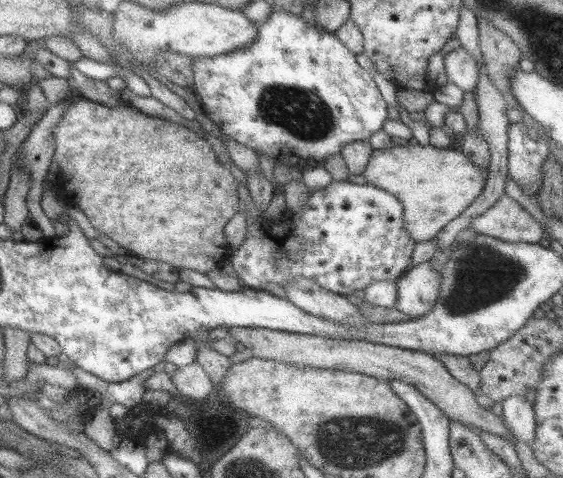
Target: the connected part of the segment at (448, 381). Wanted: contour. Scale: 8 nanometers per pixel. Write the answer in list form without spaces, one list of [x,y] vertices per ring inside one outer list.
[[[230,326],[228,334],[234,336],[233,341],[244,345],[246,351],[250,350],[255,358],[320,369],[350,370],[354,373],[375,377],[378,380],[404,381],[413,385],[449,420],[484,430],[485,433],[502,437],[513,444],[515,442],[504,421],[495,416],[492,411],[482,409],[476,403],[476,395],[481,394],[479,371],[473,369],[467,356],[434,355],[434,353],[429,354],[424,351],[370,343],[362,339],[338,339],[338,337],[286,333],[256,327]]]

